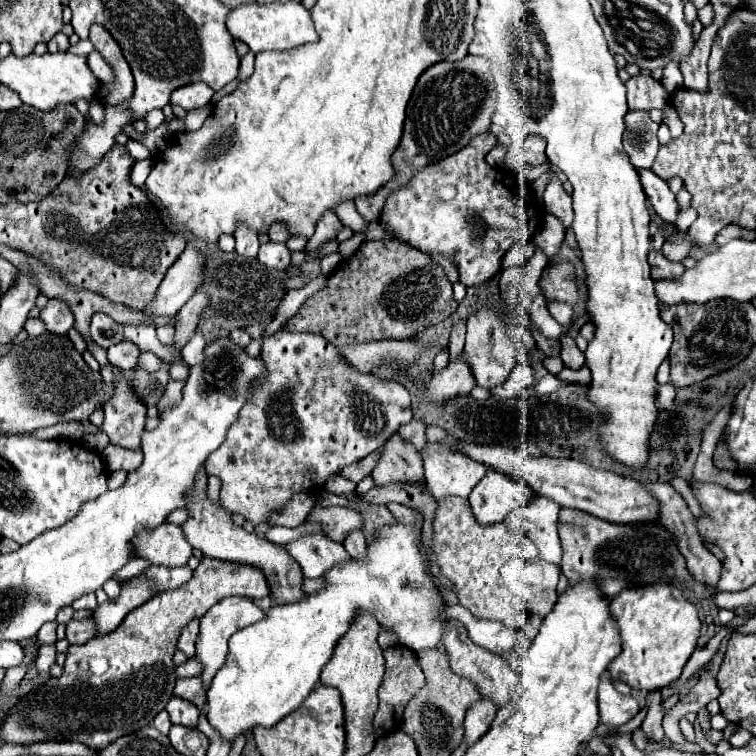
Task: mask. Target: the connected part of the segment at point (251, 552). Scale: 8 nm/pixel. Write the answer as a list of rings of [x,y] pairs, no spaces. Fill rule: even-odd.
[[[200,470],[198,478],[196,478],[194,498],[192,498],[192,504],[188,506],[190,518],[182,524],[188,542],[194,548],[198,548],[206,558],[248,564],[248,566],[262,570],[262,574],[266,576],[266,582],[270,586],[270,596],[274,598],[276,604],[300,602],[306,594],[302,592],[304,576],[302,576],[302,570],[298,570],[298,562],[294,562],[294,558],[286,552],[286,548],[282,548],[266,538],[258,538],[254,532],[250,534],[244,528],[236,526],[232,522],[232,514],[226,512],[224,508],[220,508],[220,504],[216,504],[216,506],[210,504],[208,496],[206,496],[206,478],[208,478],[206,472]]]

